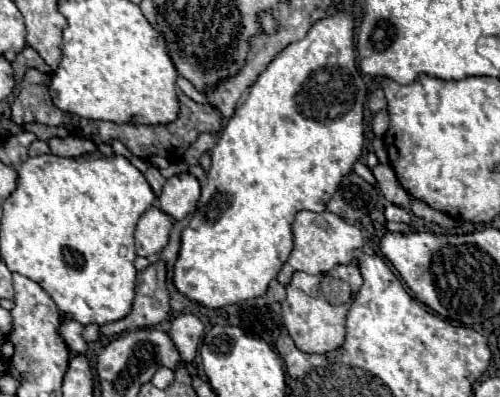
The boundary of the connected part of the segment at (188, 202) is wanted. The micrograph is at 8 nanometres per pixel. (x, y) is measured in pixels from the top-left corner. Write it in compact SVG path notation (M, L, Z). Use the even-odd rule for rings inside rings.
M180 174L168 178L160 194L160 210L168 214L172 220L182 220L190 212L196 210L196 202L200 198L200 184L190 174Z

